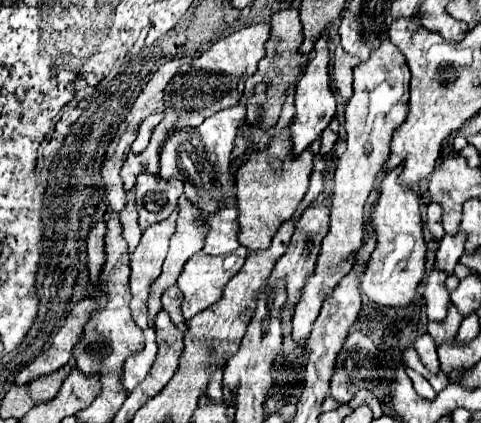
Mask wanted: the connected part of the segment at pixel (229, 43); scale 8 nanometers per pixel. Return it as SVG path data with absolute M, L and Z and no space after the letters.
M260 22L252 24L246 28L240 28L238 32L232 32L218 42L214 42L206 52L202 52L198 58L194 58L192 64L182 66L180 72L168 82L168 88L164 88L164 120L154 128L150 144L144 152L132 154L126 158L122 166L122 180L124 180L124 190L130 192L134 186L138 174L146 172L152 176L160 176L160 146L164 146L164 140L174 130L188 128L188 126L198 126L202 124L208 116L212 116L216 110L224 110L230 106L236 106L242 96L244 82L256 72L256 64L260 56L264 56L264 42L268 40L270 34L270 24Z

